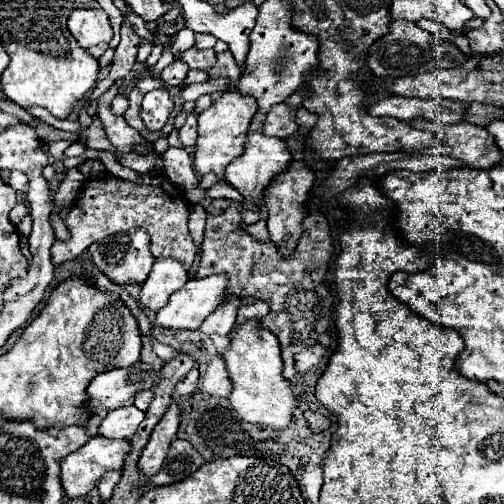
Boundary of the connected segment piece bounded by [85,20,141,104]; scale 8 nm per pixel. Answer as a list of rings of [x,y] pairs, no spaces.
[[[125,20],[123,28],[121,28],[121,44],[115,48],[115,58],[113,58],[113,64],[109,68],[109,76],[103,78],[93,88],[93,92],[85,98],[85,104],[89,104],[91,100],[99,100],[117,80],[123,80],[131,72],[133,64],[137,62],[139,44],[141,44],[141,38],[135,34],[133,26]]]

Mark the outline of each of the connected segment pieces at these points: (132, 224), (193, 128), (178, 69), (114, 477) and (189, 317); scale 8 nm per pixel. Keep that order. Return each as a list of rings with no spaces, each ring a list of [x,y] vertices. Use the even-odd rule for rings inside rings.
[[[115,176],[89,180],[85,190],[75,200],[69,210],[65,224],[71,234],[69,240],[55,240],[51,246],[51,262],[63,264],[81,256],[91,242],[99,242],[115,232],[127,232],[131,228],[145,228],[151,234],[151,254],[155,258],[179,258],[187,268],[191,268],[195,258],[195,242],[187,230],[189,204],[185,194],[177,190],[165,176],[141,176],[143,184],[133,184],[129,180],[121,180]]]
[[[189,114],[187,122],[179,130],[179,140],[183,146],[195,146],[195,142],[197,142],[197,114]]]
[[[173,60],[173,64],[169,64],[169,66],[163,68],[161,78],[163,78],[163,82],[167,82],[167,84],[179,86],[179,84],[185,80],[187,70],[189,70],[189,66],[187,66],[183,60]]]
[[[111,470],[111,472],[107,472],[107,474],[101,476],[101,480],[97,484],[97,488],[101,492],[101,502],[105,502],[107,498],[111,498],[111,494],[113,494],[119,478],[121,478],[121,470]]]
[[[225,274],[189,278],[187,284],[181,290],[177,290],[169,298],[169,302],[157,312],[155,326],[175,330],[197,330],[203,324],[203,320],[223,302],[225,288]]]

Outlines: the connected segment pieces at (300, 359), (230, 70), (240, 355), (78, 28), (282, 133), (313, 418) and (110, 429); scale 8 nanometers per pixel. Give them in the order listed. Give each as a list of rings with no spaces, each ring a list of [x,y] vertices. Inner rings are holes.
[[[315,344],[315,346],[309,346],[305,350],[301,350],[297,356],[295,356],[295,370],[297,372],[307,372],[309,368],[313,368],[315,364],[319,364],[319,360],[325,356],[325,348],[321,344]]]
[[[229,50],[217,54],[217,62],[215,62],[215,64],[211,66],[211,70],[209,70],[209,78],[221,78],[221,76],[225,76],[225,78],[231,80],[229,90],[235,88],[237,78],[241,76],[241,70],[239,70],[235,58],[231,58],[231,52],[229,52]]]
[[[259,320],[235,324],[229,332],[229,346],[223,354],[223,360],[233,382],[233,390],[229,394],[231,408],[239,412],[245,422],[263,424],[271,428],[285,428],[293,418],[293,408],[297,406],[297,402],[289,382],[281,376],[283,360],[275,334],[263,328]]]
[[[73,10],[69,16],[69,32],[75,36],[81,48],[91,48],[113,38],[113,30],[107,14],[99,10]]]
[[[279,104],[275,106],[263,124],[263,134],[265,136],[275,136],[275,138],[287,138],[297,130],[297,122],[295,122],[295,112],[287,106],[287,104]]]
[[[305,412],[305,420],[307,420],[307,426],[311,432],[325,432],[331,426],[329,418],[325,418],[323,414],[317,414],[317,412]]]
[[[137,406],[111,410],[99,426],[99,434],[109,440],[131,440],[145,414]]]

